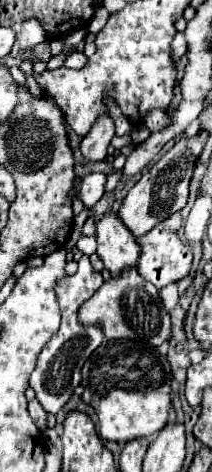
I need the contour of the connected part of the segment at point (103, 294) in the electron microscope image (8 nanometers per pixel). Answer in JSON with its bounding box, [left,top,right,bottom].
[79,268,171,346]

